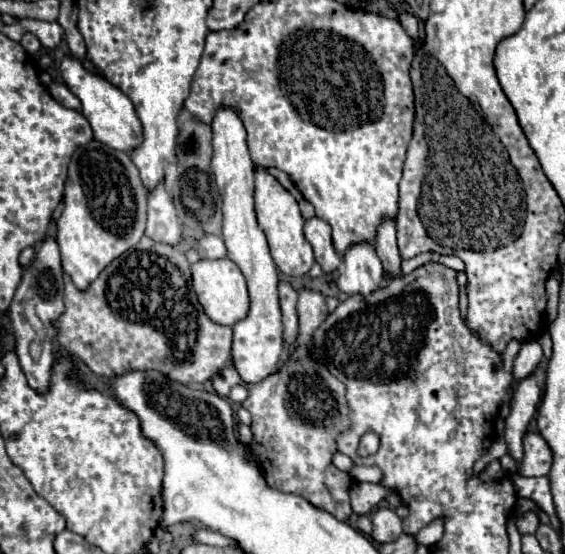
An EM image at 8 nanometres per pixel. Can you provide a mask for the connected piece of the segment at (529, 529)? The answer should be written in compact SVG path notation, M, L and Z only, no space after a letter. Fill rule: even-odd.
M527 512L521 518L517 518L517 530L519 530L521 536L533 534L537 530L537 526L539 526L539 518L537 518L535 512Z

